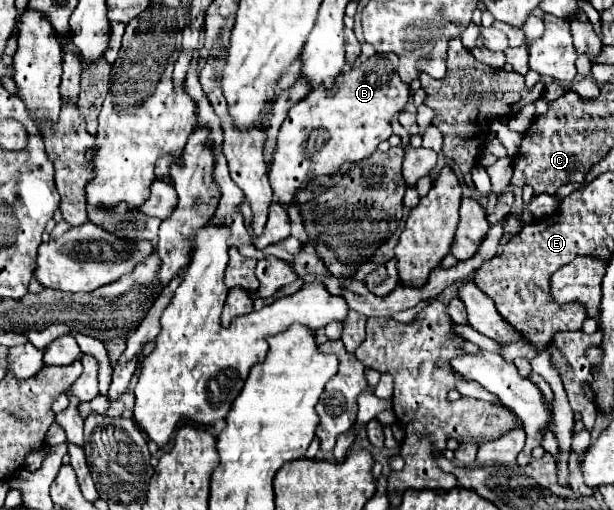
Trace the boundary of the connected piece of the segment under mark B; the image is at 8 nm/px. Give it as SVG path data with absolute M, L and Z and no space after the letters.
M374 53L370 59L360 63L346 73L341 73L336 78L336 85L332 91L327 91L322 85L310 93L298 105L294 105L284 119L280 133L276 155L272 161L272 169L268 173L270 185L274 191L276 201L284 205L292 205L296 201L296 189L304 179L314 179L318 175L334 175L340 171L340 165L346 161L362 161L372 155L380 141L392 135L390 119L400 115L410 101L410 85L402 83L398 77L398 55L396 53Z

